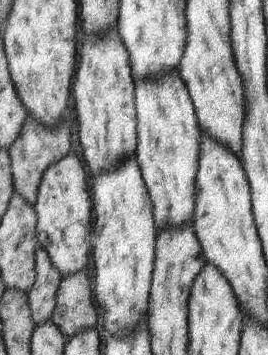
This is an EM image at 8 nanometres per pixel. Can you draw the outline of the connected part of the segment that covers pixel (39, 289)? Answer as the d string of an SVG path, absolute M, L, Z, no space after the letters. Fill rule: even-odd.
M43 247L36 251L36 284L28 293L33 319L42 326L52 319L56 311L57 296L63 277Z

